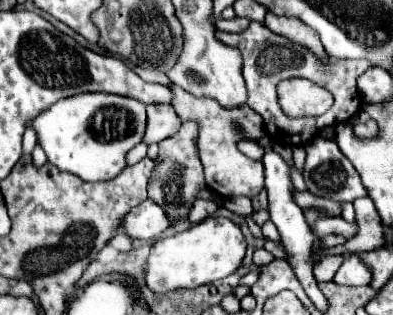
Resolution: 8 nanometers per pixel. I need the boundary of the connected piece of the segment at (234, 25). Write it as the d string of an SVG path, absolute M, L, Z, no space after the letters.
M235 17L233 19L225 20L225 19L218 19L216 21L216 27L219 30L232 32L232 33L239 33L245 30L250 23L250 20L247 18Z

